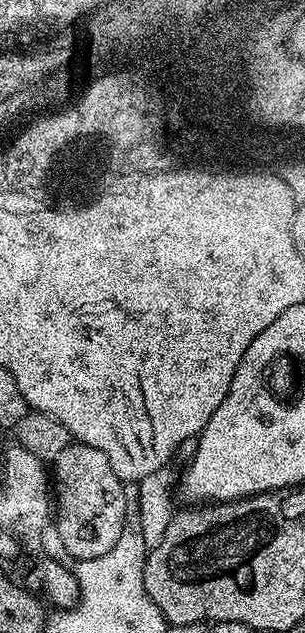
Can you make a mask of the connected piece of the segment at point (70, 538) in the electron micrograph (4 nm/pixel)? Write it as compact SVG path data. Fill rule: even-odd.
M72 442L51 463L55 488L55 525L62 548L72 561L105 556L124 530L125 484L103 452Z

